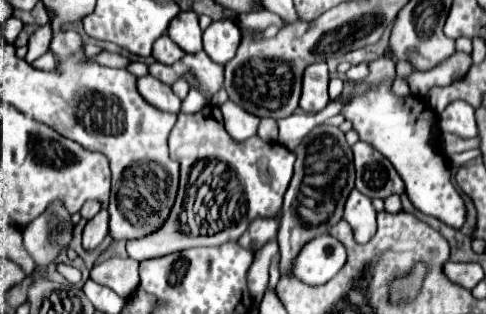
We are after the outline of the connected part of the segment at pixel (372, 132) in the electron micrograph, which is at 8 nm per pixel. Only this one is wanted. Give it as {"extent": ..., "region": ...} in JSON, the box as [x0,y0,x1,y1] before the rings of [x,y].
{"extent":[342,57,466,229],"region":[[[388,57],[376,59],[370,63],[370,75],[364,79],[364,83],[378,83],[376,89],[354,97],[344,109],[342,115],[352,121],[354,129],[358,131],[360,139],[374,145],[400,173],[406,193],[410,201],[426,215],[432,215],[440,221],[444,221],[448,227],[460,229],[466,221],[466,209],[460,193],[450,181],[450,165],[446,157],[434,149],[430,133],[434,129],[434,117],[430,123],[418,121],[404,105],[404,97],[396,97],[390,91],[392,79],[396,77],[394,61]]]}

